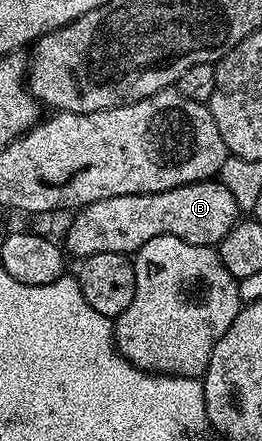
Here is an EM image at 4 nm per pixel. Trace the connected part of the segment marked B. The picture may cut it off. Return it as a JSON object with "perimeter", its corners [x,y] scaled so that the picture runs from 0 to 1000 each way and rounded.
{"perimeter":[[[821,404],[714,415],[618,438],[420,447],[359,456],[279,485],[290,490],[237,540],[237,558],[263,580],[294,578],[305,592],[359,574],[500,580],[531,560],[557,556],[557,546],[588,546],[588,537],[622,533],[695,537],[695,546],[725,546],[725,556],[824,560],[908,503],[920,478],[924,472],[893,456],[893,438]]]}

